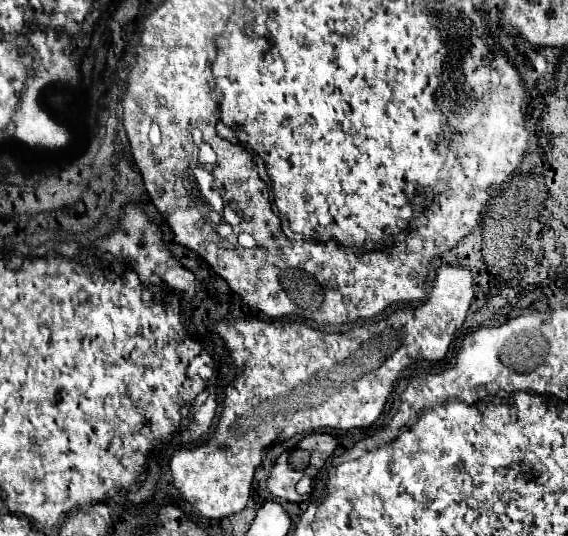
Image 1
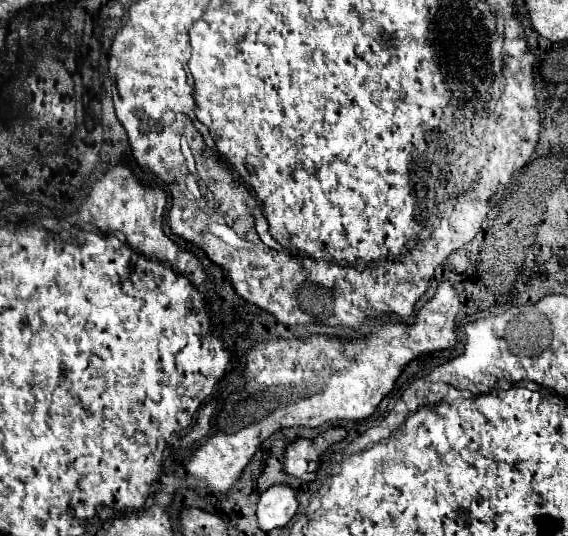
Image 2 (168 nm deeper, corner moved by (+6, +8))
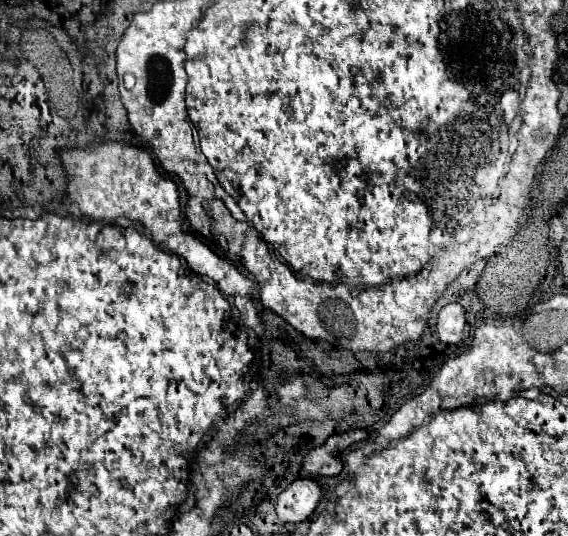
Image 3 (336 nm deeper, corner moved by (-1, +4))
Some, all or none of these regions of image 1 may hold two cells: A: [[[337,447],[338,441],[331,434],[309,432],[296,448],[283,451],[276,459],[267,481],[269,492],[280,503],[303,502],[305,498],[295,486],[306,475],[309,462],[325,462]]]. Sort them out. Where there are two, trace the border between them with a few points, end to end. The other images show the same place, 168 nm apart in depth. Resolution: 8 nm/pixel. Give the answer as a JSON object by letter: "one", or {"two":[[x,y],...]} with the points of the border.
{"A":"one"}

